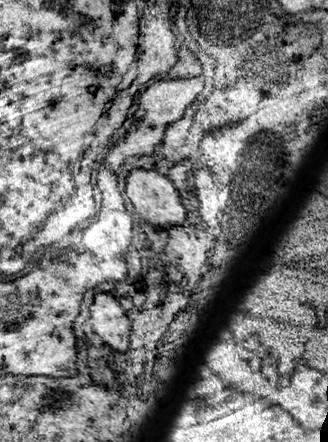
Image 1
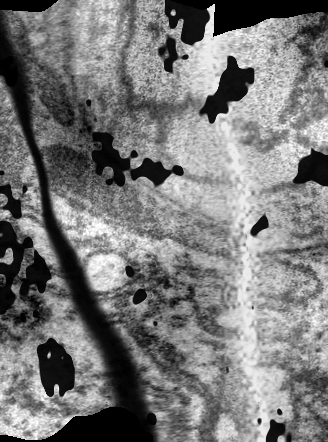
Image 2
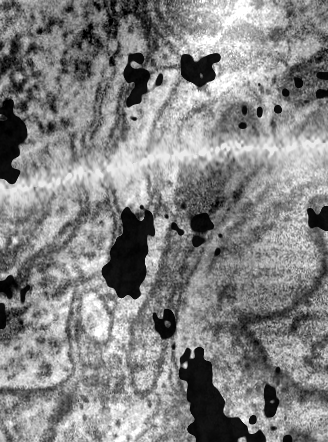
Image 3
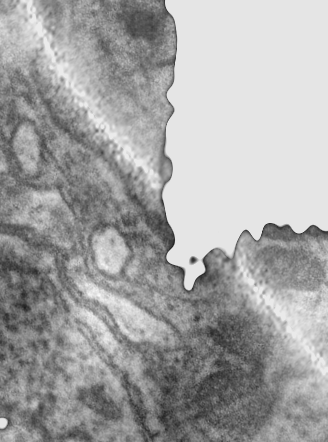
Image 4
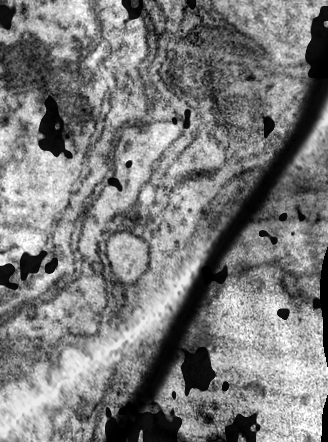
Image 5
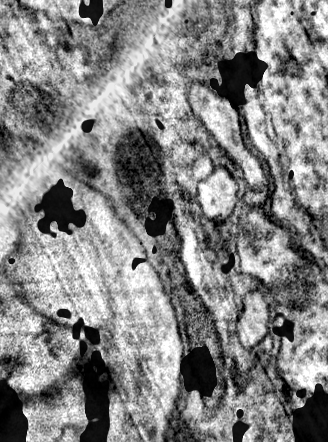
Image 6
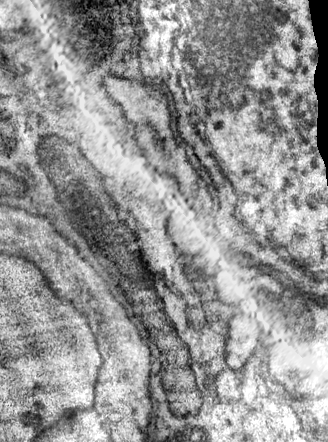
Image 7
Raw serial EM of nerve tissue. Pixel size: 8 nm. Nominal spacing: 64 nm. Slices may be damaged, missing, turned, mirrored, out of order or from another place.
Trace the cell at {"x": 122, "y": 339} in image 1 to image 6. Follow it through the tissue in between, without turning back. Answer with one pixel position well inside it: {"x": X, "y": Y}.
{"x": 253, "y": 325}

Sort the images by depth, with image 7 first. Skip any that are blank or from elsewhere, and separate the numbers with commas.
7, 5, 2, 1, 3, 4, 6

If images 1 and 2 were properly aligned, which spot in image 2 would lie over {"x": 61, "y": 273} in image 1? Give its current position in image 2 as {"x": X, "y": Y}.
{"x": 196, "y": 355}

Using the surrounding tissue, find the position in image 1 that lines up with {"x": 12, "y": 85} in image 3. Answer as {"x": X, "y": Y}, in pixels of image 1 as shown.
{"x": 19, "y": 74}

